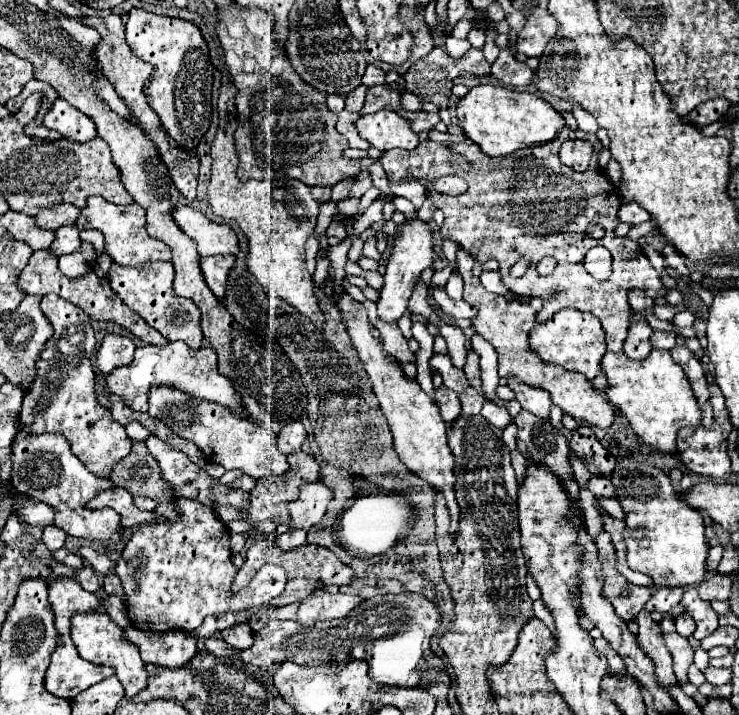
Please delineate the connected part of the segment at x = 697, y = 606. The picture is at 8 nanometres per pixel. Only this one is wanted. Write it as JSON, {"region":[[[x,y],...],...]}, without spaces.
{"region":[[[689,588],[689,590],[683,594],[681,604],[687,606],[687,614],[691,614],[691,616],[695,618],[695,622],[697,622],[697,630],[695,630],[695,634],[693,634],[697,640],[703,640],[705,636],[713,634],[713,632],[719,628],[715,610],[711,608],[709,602],[703,602],[703,600],[697,596],[697,590],[695,590],[695,588]]]}

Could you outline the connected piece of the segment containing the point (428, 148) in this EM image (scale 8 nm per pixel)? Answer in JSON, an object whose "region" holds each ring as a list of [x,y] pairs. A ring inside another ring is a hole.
{"region":[[[563,128],[559,132],[559,136],[553,140],[553,142],[547,142],[547,144],[539,144],[535,148],[525,148],[523,152],[515,152],[515,154],[509,154],[507,156],[491,157],[481,152],[481,148],[471,142],[469,138],[459,142],[459,144],[439,144],[439,142],[431,142],[431,140],[423,140],[419,144],[419,148],[415,148],[413,152],[407,152],[407,150],[401,150],[401,148],[393,148],[393,150],[387,150],[383,152],[381,156],[381,164],[383,164],[383,170],[387,172],[387,178],[391,182],[401,182],[401,180],[421,180],[423,184],[429,184],[431,180],[437,180],[445,174],[457,174],[457,176],[463,176],[467,182],[469,182],[469,190],[461,196],[447,196],[447,194],[439,194],[431,188],[427,188],[427,196],[431,196],[433,200],[433,206],[435,208],[441,208],[443,214],[445,214],[445,222],[441,226],[441,238],[443,240],[453,240],[459,248],[463,248],[467,254],[471,254],[479,264],[495,258],[499,262],[499,272],[501,272],[501,280],[503,284],[509,288],[509,292],[517,294],[517,296],[537,296],[543,300],[543,310],[537,314],[537,322],[543,322],[547,320],[549,316],[553,316],[557,310],[561,308],[577,308],[577,310],[585,310],[585,312],[591,312],[593,316],[597,316],[603,324],[603,330],[605,330],[605,336],[607,336],[607,350],[611,352],[619,352],[623,350],[623,342],[625,342],[625,336],[627,336],[627,330],[629,330],[629,318],[631,318],[631,306],[627,302],[627,294],[631,288],[641,288],[643,292],[647,292],[647,296],[665,296],[667,288],[661,284],[659,280],[659,274],[657,270],[651,266],[649,258],[639,250],[639,244],[629,240],[629,238],[617,238],[613,232],[619,224],[617,220],[617,210],[621,206],[621,198],[617,196],[617,186],[611,184],[603,174],[601,170],[597,168],[591,168],[587,172],[573,172],[569,166],[561,164],[557,152],[561,148],[561,144],[565,140],[587,140],[587,142],[595,142],[597,136],[593,134],[587,134],[587,132],[571,132],[569,128]],[[453,154],[459,154],[463,156],[467,162],[469,162],[469,168],[463,170],[463,168],[455,168],[451,164],[451,156]],[[591,222],[597,222],[601,224],[607,234],[601,238],[601,240],[593,240],[589,236],[585,236],[585,226],[591,224]],[[593,246],[605,246],[611,256],[613,256],[613,276],[611,280],[607,282],[597,282],[593,280],[593,276],[583,268],[583,258],[585,258],[585,252]],[[523,254],[529,254],[533,258],[529,270],[525,272],[525,276],[521,278],[513,278],[509,276],[509,268],[515,260],[519,260],[519,256]],[[545,256],[551,256],[557,260],[557,268],[563,272],[563,282],[553,282],[553,276],[545,278],[545,276],[539,276],[537,274],[537,264],[545,258]]]}

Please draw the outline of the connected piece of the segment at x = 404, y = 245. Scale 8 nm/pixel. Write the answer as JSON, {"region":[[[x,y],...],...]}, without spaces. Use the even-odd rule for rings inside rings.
{"region":[[[409,220],[399,224],[399,238],[393,240],[393,254],[389,256],[387,262],[387,272],[385,272],[385,284],[379,292],[379,300],[377,300],[377,314],[381,320],[385,322],[397,322],[405,310],[407,310],[407,302],[413,294],[413,286],[417,282],[417,278],[421,276],[423,268],[433,264],[433,240],[431,240],[431,228],[427,222],[421,220]]]}

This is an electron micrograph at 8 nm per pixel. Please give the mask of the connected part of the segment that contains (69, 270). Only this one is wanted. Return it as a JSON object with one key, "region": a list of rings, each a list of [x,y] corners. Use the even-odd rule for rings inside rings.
{"region":[[[81,242],[79,252],[71,252],[67,256],[59,256],[59,268],[69,278],[83,276],[85,272],[93,270],[95,264],[97,264],[95,250],[93,250],[93,246],[89,242]]]}

